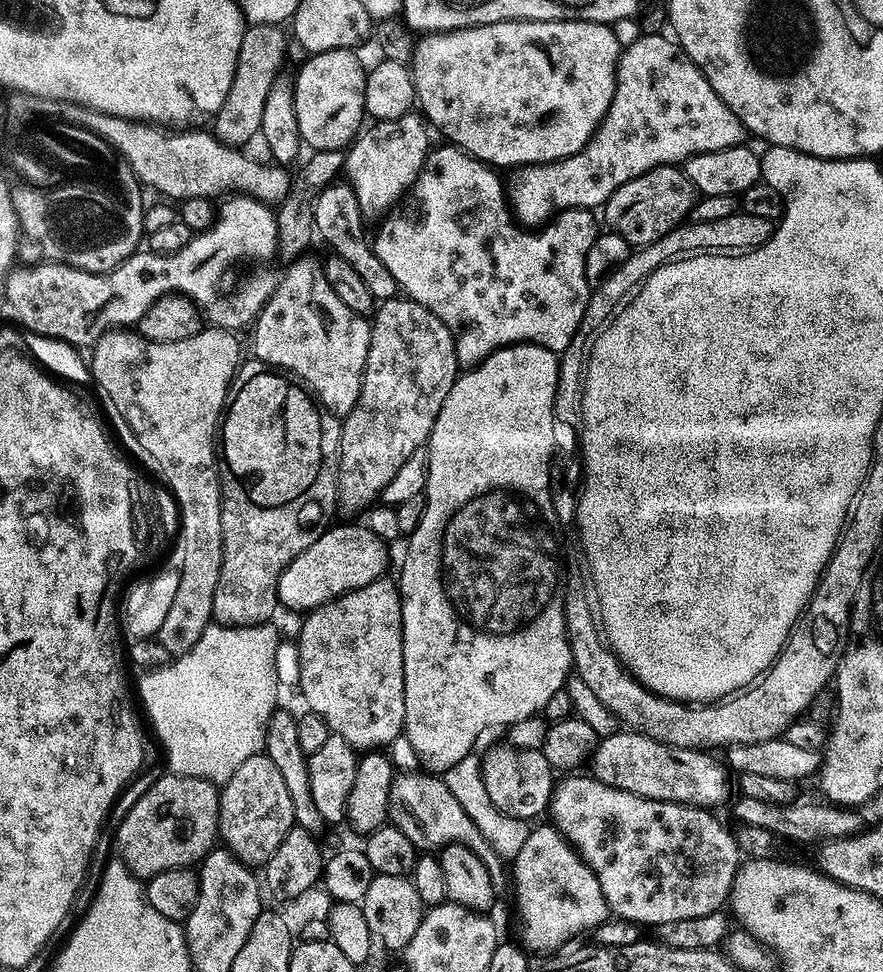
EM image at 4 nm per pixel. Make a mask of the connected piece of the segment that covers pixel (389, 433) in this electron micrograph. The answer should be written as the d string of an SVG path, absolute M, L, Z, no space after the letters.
M407 298L383 301L375 309L370 327L370 346L358 400L340 426L340 479L336 482L334 500L344 512L363 513L379 497L390 478L402 470L402 462L406 462L416 448L427 445L438 410L442 410L442 402L446 402L446 394L450 394L458 375L456 340L426 306Z

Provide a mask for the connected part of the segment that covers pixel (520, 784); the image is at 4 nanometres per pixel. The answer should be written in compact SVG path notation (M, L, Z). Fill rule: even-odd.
M504 742L497 748L490 749L488 753L483 753L480 776L484 780L486 794L492 805L499 812L516 816L520 820L535 821L535 816L547 809L552 798L554 770L540 750L521 750L513 748L511 743Z

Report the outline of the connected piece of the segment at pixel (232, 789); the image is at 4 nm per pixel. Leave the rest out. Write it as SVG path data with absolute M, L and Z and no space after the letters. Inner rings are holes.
M251 756L219 789L220 822L218 836L236 860L248 866L263 866L278 850L282 838L294 826L290 790L278 766L267 756ZM224 840L224 841L223 841ZM257 864L257 865L256 865Z

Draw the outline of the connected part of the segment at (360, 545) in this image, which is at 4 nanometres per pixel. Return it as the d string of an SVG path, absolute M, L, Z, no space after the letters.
M344 524L341 528L330 528L321 531L305 552L285 566L276 587L279 603L283 607L285 604L288 608L311 610L343 592L352 592L355 588L379 580L387 573L384 571L388 568L389 545L368 527Z

